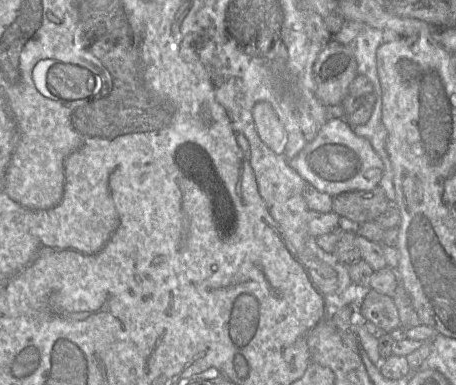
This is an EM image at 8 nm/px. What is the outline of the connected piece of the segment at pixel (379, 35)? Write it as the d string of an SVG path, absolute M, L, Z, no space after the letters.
M346 20L341 31L336 37L354 55L357 62L357 73L366 76L373 84L373 91L376 94L376 101L382 101L381 84L377 71L377 49L383 43L399 40L402 36L392 30L380 30L373 28L365 23Z

